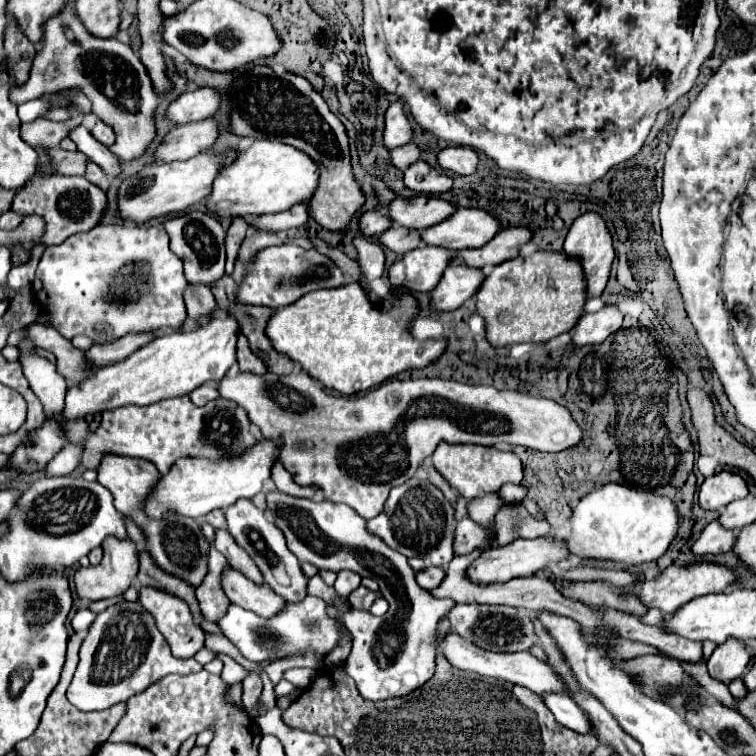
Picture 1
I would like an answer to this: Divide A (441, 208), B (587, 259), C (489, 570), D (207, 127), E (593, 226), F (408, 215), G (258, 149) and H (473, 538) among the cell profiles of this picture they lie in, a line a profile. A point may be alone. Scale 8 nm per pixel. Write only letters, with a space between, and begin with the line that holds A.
A F
B E
C
D
G
H

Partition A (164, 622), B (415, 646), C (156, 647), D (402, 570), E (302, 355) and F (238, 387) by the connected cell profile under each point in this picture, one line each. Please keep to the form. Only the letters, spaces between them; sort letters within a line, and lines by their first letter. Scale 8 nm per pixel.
A
B D
C
E
F

